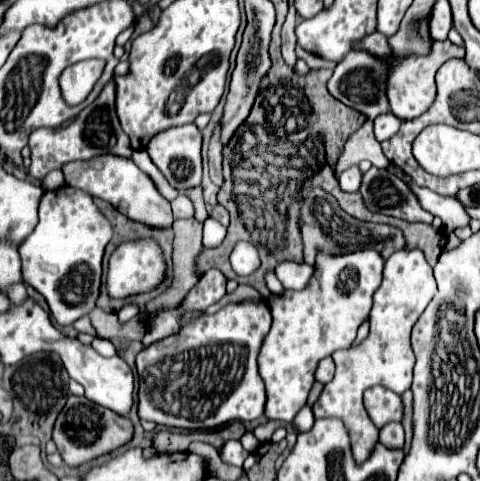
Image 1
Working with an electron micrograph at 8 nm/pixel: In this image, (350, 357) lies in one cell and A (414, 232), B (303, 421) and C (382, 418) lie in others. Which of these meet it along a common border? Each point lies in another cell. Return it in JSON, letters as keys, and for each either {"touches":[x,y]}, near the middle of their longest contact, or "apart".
{"A":{"touches":[422,253]},"B":{"touches":[313,413]},"C":{"touches":[364,406]}}

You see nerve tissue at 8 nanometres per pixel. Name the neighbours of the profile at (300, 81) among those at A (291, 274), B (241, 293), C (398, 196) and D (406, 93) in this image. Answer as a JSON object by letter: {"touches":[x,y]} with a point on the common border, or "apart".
{"A":{"touches":[287,260]},"B":{"touches":[254,289]},"C":{"touches":[363,202]},"D":"apart"}

